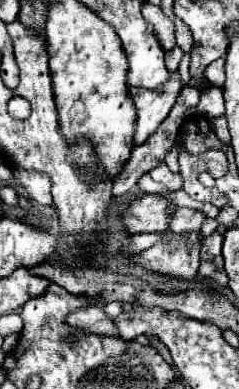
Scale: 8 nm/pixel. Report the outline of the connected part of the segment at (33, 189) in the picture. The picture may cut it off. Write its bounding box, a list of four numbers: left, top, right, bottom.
[20,173,52,205]

